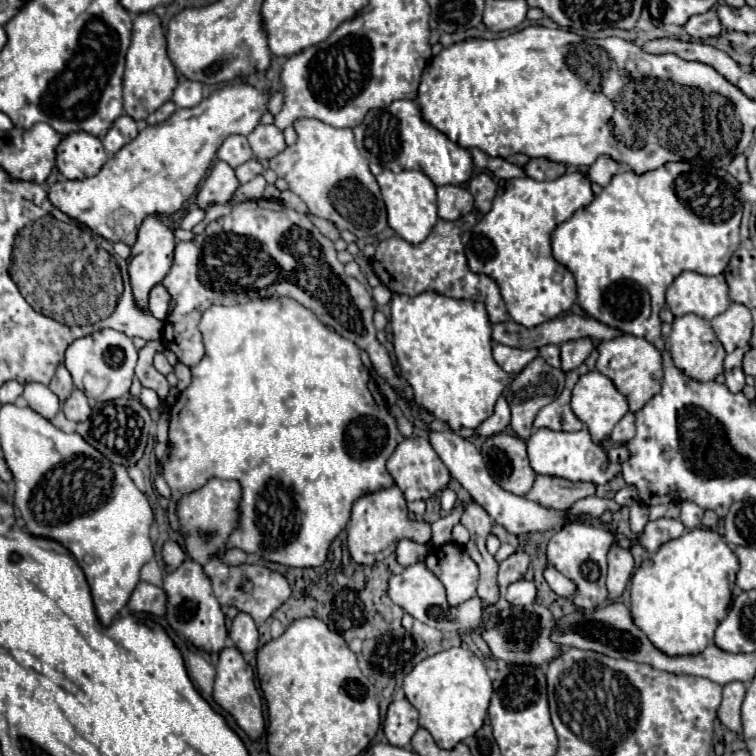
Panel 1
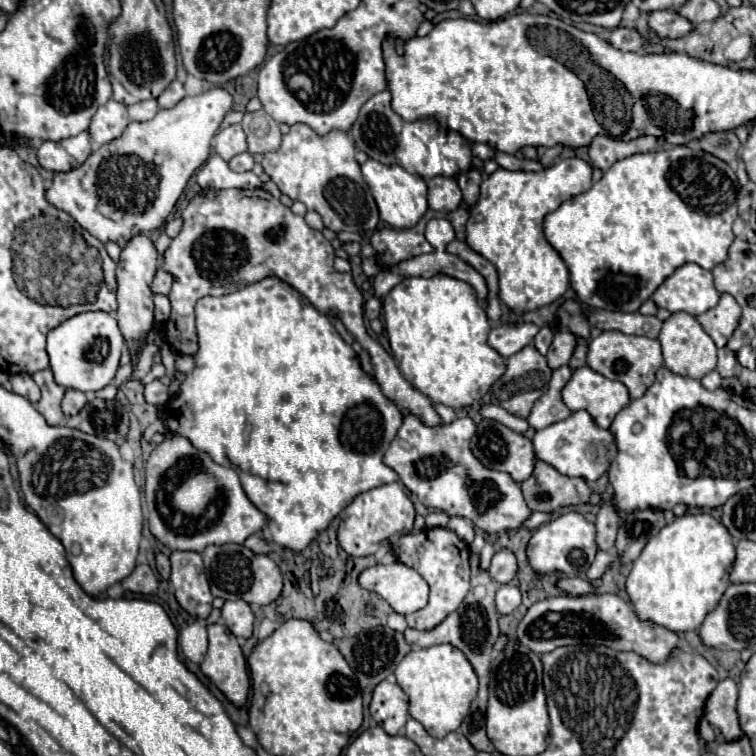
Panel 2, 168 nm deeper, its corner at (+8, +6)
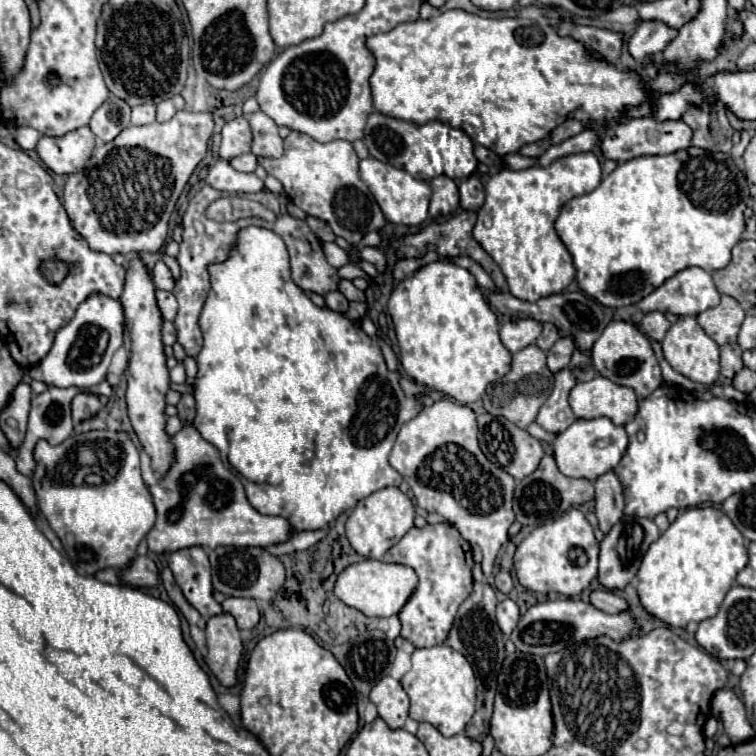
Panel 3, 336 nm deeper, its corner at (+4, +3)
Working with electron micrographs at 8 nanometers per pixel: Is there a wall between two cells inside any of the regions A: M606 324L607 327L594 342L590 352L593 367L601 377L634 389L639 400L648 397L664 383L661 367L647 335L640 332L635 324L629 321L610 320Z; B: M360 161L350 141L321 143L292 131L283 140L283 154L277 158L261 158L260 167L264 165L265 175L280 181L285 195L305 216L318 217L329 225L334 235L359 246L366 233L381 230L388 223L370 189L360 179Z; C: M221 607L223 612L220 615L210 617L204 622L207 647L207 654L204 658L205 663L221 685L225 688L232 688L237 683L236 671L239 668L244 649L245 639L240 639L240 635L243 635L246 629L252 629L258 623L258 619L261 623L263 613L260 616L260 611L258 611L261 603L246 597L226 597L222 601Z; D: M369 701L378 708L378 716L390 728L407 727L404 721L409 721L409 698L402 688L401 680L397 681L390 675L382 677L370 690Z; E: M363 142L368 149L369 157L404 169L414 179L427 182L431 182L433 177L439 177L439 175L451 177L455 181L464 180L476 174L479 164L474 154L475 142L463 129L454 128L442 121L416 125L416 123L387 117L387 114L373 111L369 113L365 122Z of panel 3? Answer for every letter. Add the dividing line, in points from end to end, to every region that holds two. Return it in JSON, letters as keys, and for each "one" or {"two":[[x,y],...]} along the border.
{"A":"one","B":"one","C":{"two":[[223,612],[229,612],[233,616],[236,625],[243,631]]},"D":"one","E":"one"}

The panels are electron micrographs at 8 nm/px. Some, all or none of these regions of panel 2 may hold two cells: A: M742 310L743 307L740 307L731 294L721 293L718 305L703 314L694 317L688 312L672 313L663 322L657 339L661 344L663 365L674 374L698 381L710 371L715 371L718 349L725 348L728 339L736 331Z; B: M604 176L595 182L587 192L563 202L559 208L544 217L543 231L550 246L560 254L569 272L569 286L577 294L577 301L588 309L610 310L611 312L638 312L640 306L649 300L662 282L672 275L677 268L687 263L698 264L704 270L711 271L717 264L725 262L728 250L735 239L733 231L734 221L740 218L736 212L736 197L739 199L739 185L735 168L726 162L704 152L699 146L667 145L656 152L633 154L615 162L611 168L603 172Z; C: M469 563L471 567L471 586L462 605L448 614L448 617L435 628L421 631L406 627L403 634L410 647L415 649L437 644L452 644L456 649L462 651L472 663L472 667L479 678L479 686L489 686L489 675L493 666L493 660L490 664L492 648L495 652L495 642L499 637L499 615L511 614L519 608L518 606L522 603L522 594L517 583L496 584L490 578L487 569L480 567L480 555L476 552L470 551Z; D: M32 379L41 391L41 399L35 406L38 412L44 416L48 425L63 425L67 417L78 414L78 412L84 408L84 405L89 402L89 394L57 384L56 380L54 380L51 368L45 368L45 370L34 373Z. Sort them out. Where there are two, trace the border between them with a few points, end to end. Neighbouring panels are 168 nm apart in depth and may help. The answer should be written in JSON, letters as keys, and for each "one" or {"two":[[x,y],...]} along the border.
{"A":{"two":[[695,317],[707,333],[718,348]]},"B":"one","C":{"two":[[499,585],[494,595],[495,607],[499,614]]},"D":{"two":[[67,388],[60,403],[60,409],[66,417]]}}

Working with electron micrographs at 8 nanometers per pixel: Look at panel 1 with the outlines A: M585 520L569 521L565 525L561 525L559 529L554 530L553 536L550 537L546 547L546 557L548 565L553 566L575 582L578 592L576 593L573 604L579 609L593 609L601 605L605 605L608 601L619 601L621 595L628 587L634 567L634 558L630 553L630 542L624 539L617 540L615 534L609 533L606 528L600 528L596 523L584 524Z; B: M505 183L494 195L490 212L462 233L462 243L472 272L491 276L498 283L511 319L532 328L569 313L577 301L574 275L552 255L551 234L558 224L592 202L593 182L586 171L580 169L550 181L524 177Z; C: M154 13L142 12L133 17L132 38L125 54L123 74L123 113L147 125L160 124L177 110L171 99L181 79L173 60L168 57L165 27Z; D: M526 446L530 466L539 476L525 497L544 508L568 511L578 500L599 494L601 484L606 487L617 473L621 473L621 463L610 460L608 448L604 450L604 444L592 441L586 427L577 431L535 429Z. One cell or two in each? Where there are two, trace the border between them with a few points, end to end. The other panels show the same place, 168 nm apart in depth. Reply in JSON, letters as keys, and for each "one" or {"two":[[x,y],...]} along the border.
{"A":{"two":[[629,549],[615,542],[607,550],[606,591],[610,599]]},"B":"one","C":{"two":[[170,101],[165,101],[152,111],[145,118],[144,122]]},"D":{"two":[[539,475],[557,475],[572,481],[588,481],[598,487]]}}

